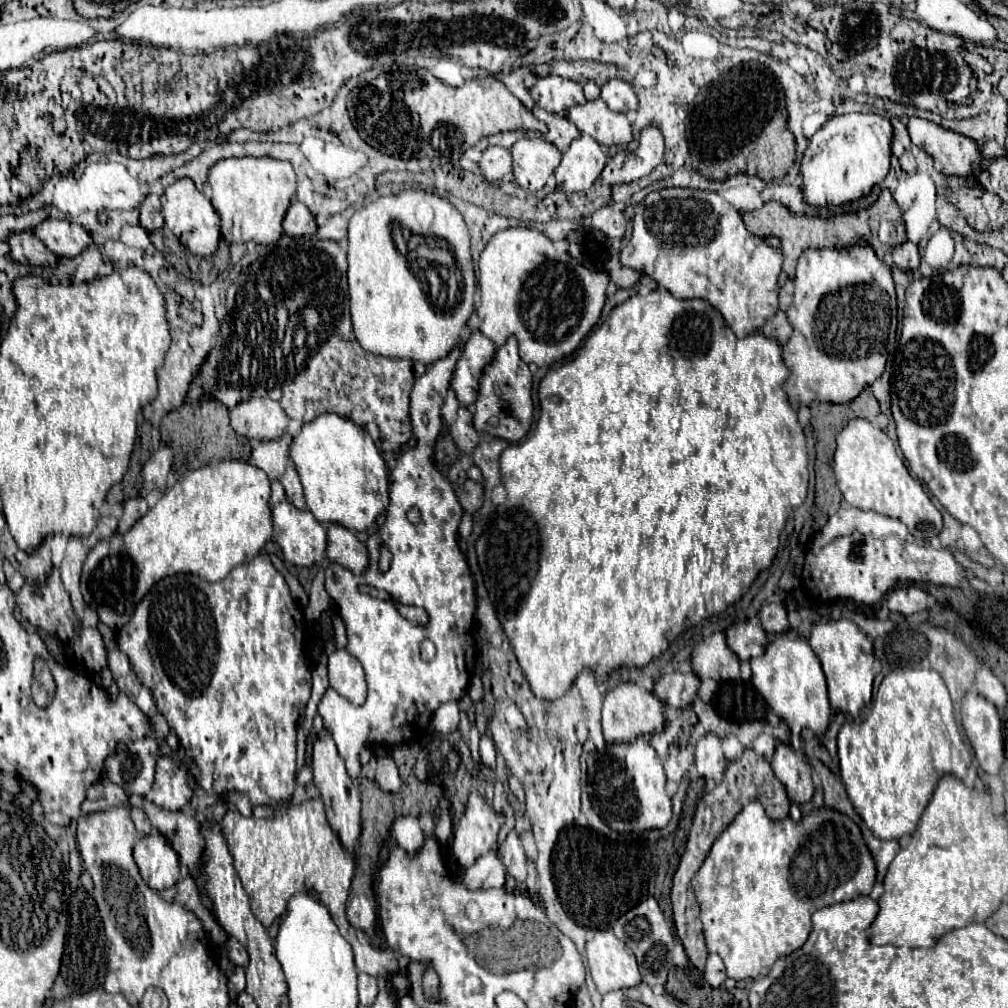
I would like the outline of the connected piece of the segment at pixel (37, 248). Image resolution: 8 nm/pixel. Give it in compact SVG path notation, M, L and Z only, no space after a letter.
M20 231L8 235L8 247L10 257L24 265L54 265L58 261L58 255L48 251L44 243L32 233L32 231Z

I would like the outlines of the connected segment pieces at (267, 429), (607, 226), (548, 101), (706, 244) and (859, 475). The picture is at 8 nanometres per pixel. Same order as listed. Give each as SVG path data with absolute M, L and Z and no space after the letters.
M252 397L230 409L230 425L238 435L246 439L268 441L278 439L284 433L288 415L276 401Z
M608 205L592 215L592 227L606 233L610 239L622 239L626 231L626 219L618 207Z
M554 73L538 77L536 85L530 89L532 99L550 113L566 113L572 103L584 103L582 87L576 81L562 79Z
M666 187L666 189L660 189L660 191L652 191L644 197L644 201L636 207L638 209L638 215L634 215L634 227L632 227L632 237L628 241L628 245L620 251L620 261L622 265L634 269L634 271L642 271L646 273L648 277L652 277L658 287L666 289L668 293L672 293L676 299L694 299L694 297L700 297L700 299L706 299L710 301L726 319L726 323L732 327L732 331L736 331L736 335L748 335L752 331L758 331L764 327L764 323L778 311L778 275L782 271L782 249L780 247L770 247L764 239L752 235L746 225L742 223L740 219L740 213L736 207L732 207L722 195L718 193L712 193L712 191L696 191L696 189L678 189L678 187Z
M852 419L836 437L834 475L844 499L858 509L876 511L886 517L900 519L916 539L938 537L944 523L942 513L934 507L924 487L908 473L892 439L866 419Z

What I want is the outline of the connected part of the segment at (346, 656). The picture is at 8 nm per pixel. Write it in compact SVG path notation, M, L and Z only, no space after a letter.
M338 649L328 659L328 679L330 687L336 689L342 697L346 697L354 705L362 705L366 701L366 677L360 661L352 657L346 649Z

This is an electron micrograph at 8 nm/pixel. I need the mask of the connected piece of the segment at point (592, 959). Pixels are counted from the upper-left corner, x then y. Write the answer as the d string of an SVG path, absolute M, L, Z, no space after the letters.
M596 931L584 951L592 979L602 995L618 989L632 989L642 983L634 953L612 931Z

